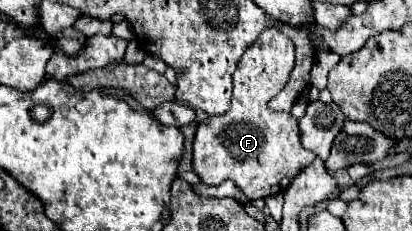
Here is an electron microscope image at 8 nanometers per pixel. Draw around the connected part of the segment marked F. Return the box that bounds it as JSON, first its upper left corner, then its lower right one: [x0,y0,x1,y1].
[193,28,315,200]

